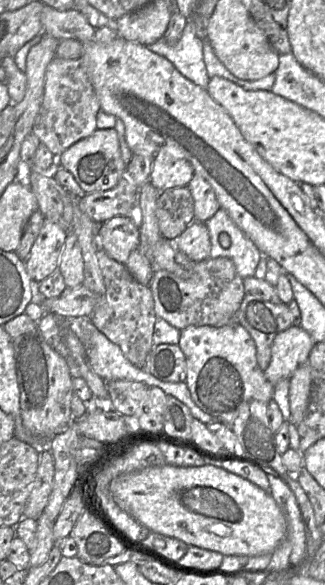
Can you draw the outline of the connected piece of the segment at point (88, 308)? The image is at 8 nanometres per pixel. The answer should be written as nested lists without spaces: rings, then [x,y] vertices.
[[[85,286],[66,288],[60,297],[43,300],[46,311],[60,318],[90,317],[97,304],[97,295]]]

